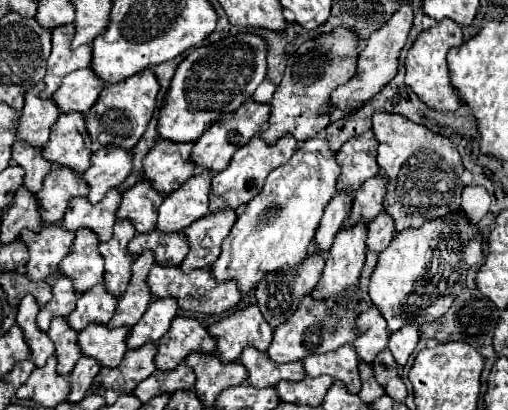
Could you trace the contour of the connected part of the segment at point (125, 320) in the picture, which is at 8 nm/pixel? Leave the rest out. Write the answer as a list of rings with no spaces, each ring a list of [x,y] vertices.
[[[142,252],[136,258],[136,262],[132,266],[132,280],[130,280],[124,296],[120,296],[118,308],[108,324],[110,328],[134,326],[146,312],[148,304],[152,302],[150,288],[146,288],[146,276],[148,276],[152,264],[154,264],[154,252]]]

